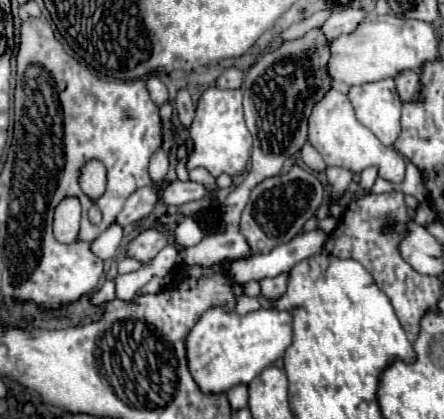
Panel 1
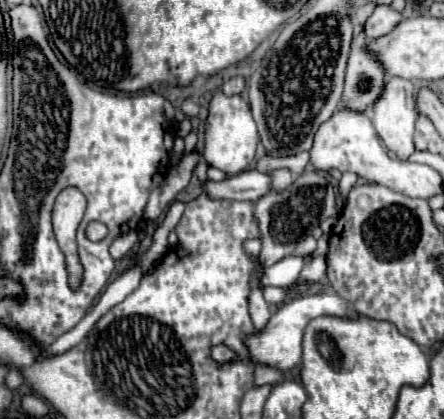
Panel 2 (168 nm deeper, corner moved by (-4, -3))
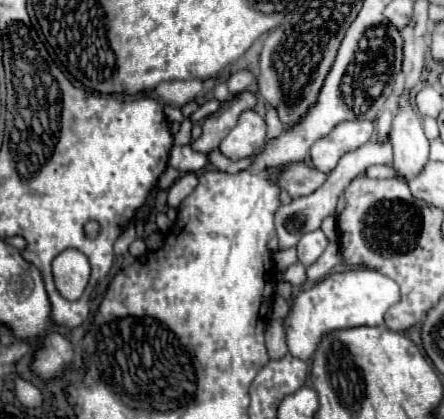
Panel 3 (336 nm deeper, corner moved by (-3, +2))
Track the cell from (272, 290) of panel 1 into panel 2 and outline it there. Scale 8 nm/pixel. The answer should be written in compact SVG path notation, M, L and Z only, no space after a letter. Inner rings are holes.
M318 256L310 262L304 264L302 268L302 274L300 274L300 280L306 280L306 282L320 282L320 280L326 280L326 258L324 256Z

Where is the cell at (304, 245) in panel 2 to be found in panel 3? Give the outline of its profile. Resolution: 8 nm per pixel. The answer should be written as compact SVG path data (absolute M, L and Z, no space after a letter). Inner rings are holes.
M295 248L276 251L273 253L275 269L283 271L297 261L297 252Z

